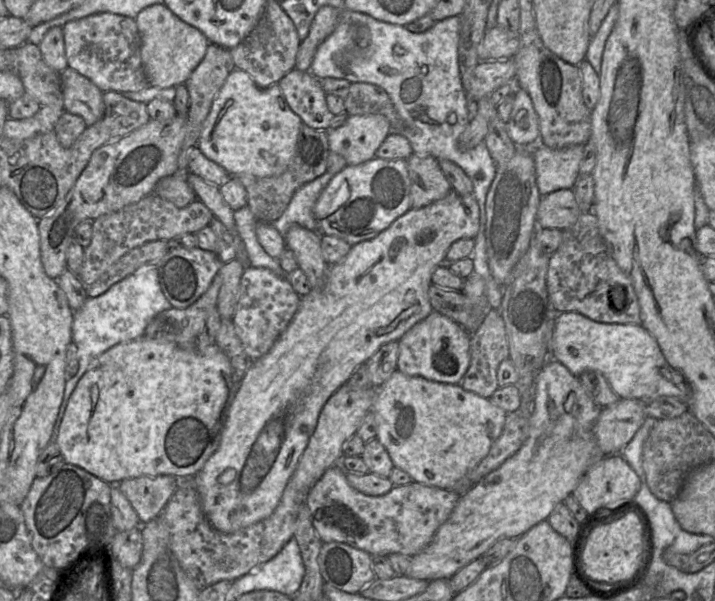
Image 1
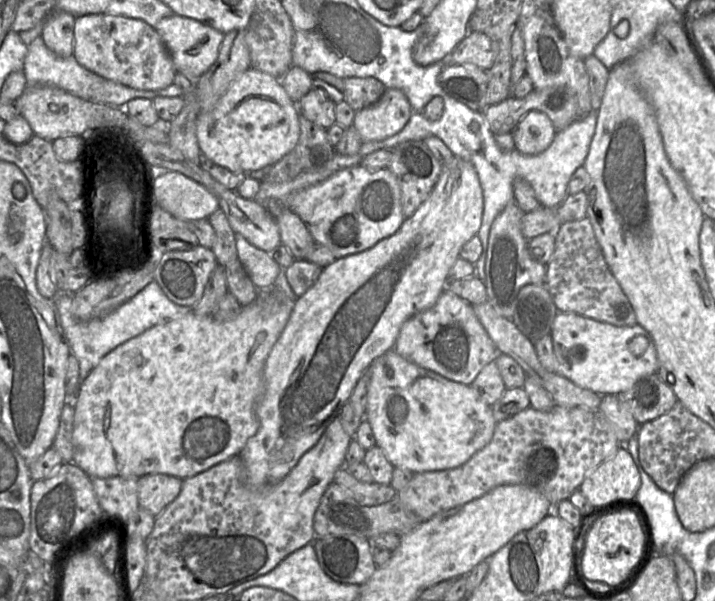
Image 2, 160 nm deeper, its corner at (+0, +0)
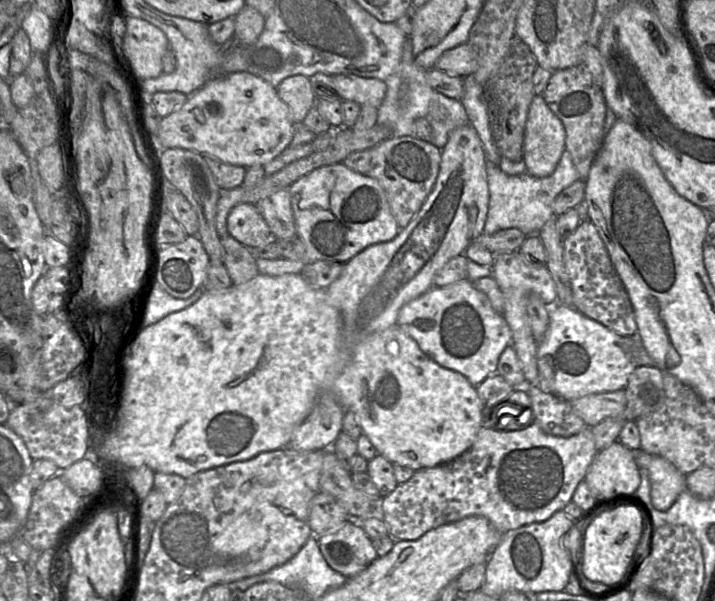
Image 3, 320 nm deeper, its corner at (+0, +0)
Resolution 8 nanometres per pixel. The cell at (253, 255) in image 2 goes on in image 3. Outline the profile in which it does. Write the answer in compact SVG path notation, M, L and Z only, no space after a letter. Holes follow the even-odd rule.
M343 162L317 168L295 181L288 189L297 237L305 245L305 257L299 261L257 258L260 274L298 274L305 265L318 260L346 263L368 246L392 240L400 231L379 182L348 168Z

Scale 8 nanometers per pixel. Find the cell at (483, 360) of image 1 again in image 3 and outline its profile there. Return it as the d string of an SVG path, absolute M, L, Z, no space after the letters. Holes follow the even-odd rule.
M493 374L487 377L481 384L476 386L477 394L482 402L483 427L491 428L497 431L512 431L514 426L499 427L489 421L491 411L498 406L499 410L508 405L502 405L508 396L514 391L500 374Z

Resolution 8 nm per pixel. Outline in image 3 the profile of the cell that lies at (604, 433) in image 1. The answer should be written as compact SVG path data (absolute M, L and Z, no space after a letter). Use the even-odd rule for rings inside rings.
M534 421L519 430L497 431L481 427L469 450L454 460L414 472L406 482L398 484L378 506L378 514L388 527L394 540L416 540L427 531L470 516L481 516L505 535L511 530L550 519L572 501L573 494L592 464L599 450L593 427L585 427L571 437L558 437L545 433Z

